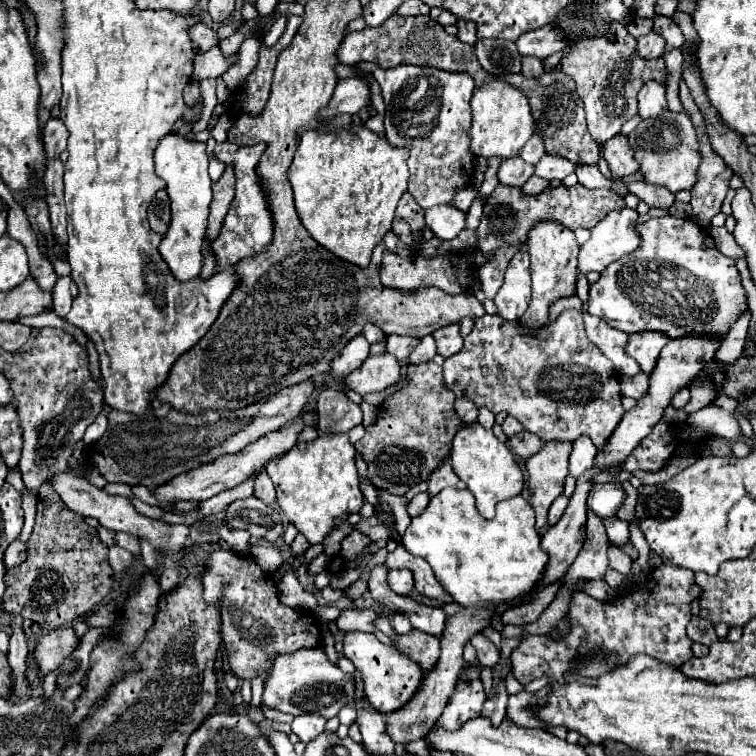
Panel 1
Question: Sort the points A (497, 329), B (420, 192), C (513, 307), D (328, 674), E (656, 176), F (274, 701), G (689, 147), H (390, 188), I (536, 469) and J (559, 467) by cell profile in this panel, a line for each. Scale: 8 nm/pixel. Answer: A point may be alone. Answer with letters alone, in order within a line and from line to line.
A
B
C
D F
E G
H
I J

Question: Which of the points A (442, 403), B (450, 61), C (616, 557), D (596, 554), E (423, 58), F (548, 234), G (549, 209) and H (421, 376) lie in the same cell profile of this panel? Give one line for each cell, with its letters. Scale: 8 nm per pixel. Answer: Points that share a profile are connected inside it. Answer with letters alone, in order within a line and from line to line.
A H
B E
C
D
F
G

